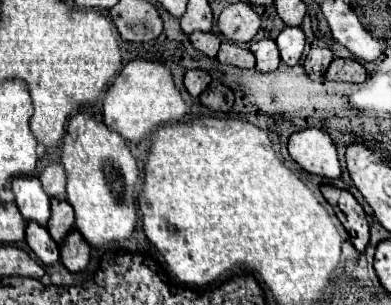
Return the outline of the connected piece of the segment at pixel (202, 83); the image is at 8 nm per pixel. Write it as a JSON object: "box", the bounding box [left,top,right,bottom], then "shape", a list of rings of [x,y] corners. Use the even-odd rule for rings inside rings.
{"box":[184,70,210,98],"shape":[[[188,70],[184,76],[184,86],[192,98],[198,98],[202,90],[210,84],[210,80],[210,74],[206,74],[204,70]]]}

